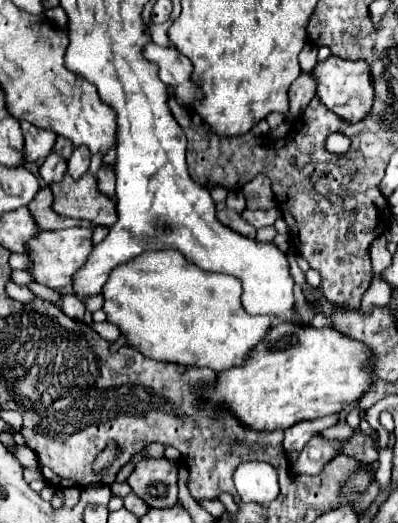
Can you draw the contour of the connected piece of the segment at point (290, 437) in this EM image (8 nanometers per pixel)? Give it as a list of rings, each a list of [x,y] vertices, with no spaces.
[[[330,414],[326,418],[320,420],[312,420],[312,422],[298,422],[292,428],[284,430],[284,450],[286,452],[300,452],[304,448],[304,444],[320,430],[326,430],[330,426],[334,426],[338,422],[338,414]]]

